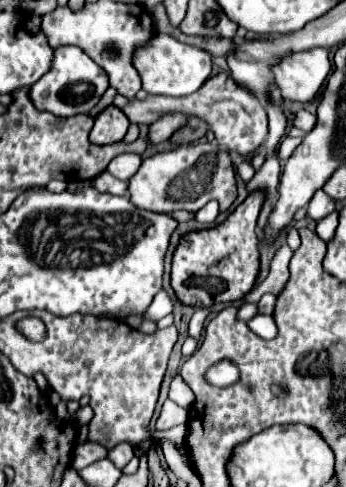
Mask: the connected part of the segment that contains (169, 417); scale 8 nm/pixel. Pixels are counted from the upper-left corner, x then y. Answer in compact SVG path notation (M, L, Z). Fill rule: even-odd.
M165 400L163 408L161 408L161 414L159 414L157 422L155 422L155 430L169 430L169 428L173 428L177 424L185 424L187 420L189 420L189 414L187 414L185 408L177 406L171 400Z

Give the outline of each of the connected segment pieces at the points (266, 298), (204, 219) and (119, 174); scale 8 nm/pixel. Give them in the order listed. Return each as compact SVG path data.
M271 293L264 294L258 302L259 314L272 315L276 297Z
M213 200L211 204L207 204L203 210L199 210L195 214L195 220L201 222L201 224L213 224L215 218L217 218L217 214L219 214L219 202Z
M119 154L117 158L111 160L111 164L107 166L107 172L113 174L119 180L129 180L137 168L141 166L141 156L139 154Z

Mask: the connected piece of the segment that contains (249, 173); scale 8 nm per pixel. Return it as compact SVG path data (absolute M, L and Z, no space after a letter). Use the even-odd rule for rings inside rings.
M251 157L246 158L237 166L237 173L245 182L252 179L256 171L251 164Z

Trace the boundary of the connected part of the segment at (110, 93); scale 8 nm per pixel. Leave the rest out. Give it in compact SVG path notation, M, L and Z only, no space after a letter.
M109 87L100 98L98 104L88 113L91 117L95 118L103 109L112 103L114 96L117 92L114 88Z

